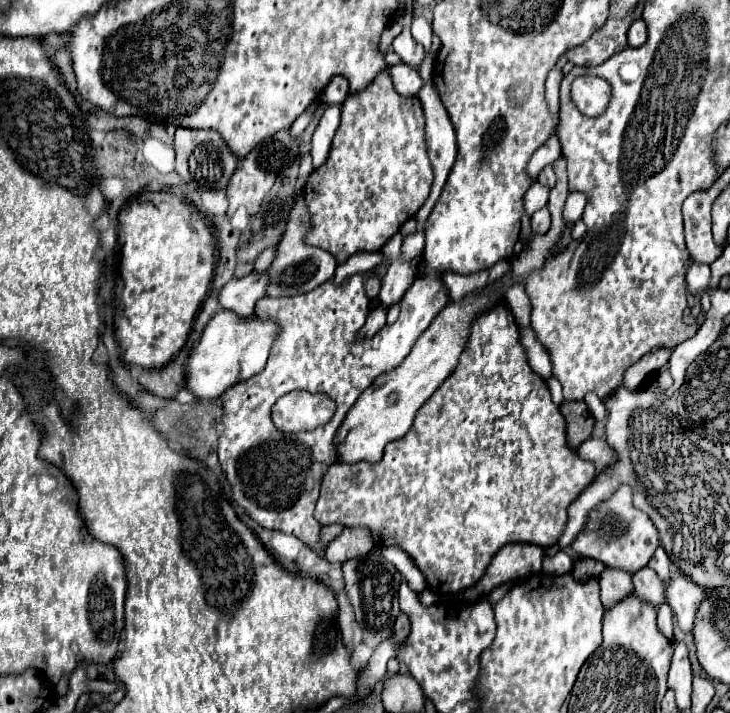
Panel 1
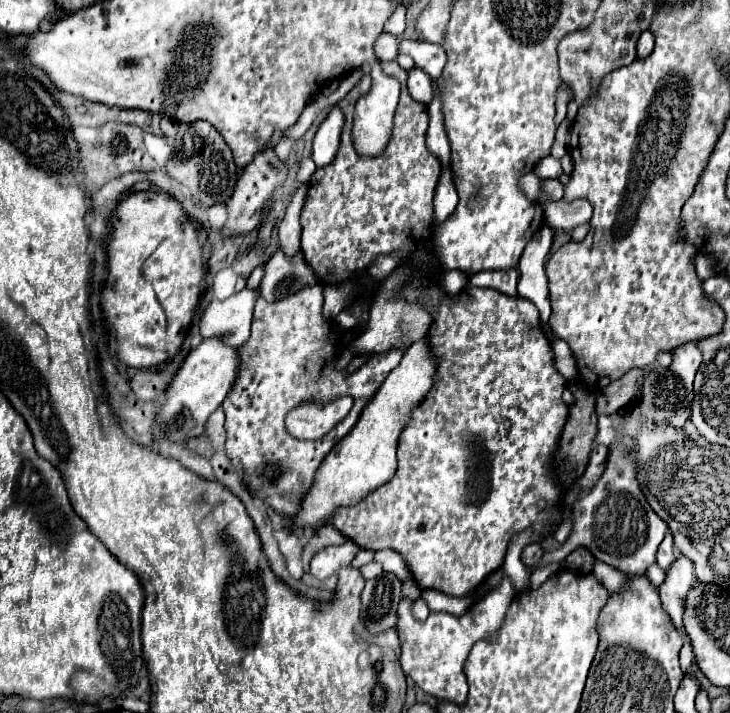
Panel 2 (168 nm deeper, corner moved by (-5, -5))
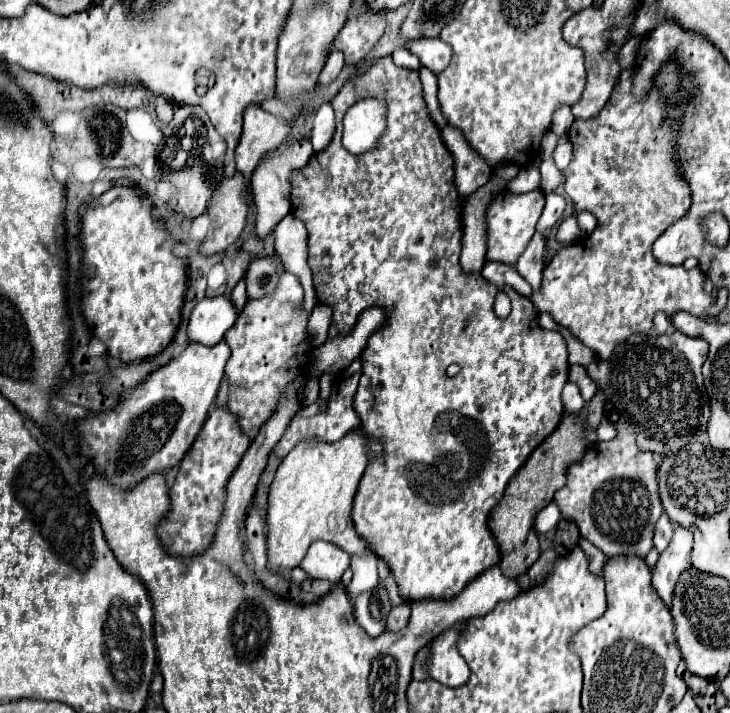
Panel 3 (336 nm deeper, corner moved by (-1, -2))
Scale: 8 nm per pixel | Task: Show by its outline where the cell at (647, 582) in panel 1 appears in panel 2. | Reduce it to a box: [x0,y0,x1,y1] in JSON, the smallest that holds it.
[645,564,665,588]

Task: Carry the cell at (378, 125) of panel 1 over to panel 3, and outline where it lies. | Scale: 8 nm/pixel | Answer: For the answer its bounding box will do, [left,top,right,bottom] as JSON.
[291,57,567,601]

